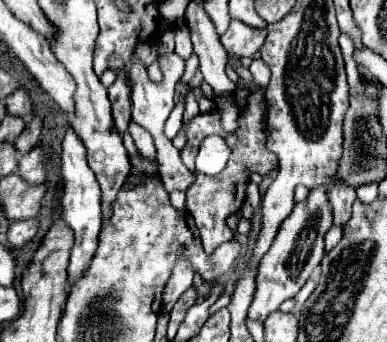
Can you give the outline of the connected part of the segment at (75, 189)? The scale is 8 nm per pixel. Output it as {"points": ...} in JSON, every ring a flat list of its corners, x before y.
{"points":[[68,127,64,141,62,141,62,177,64,177,64,197,62,197,62,219,72,227,74,231,74,247,70,255,70,267,68,267,68,279,70,283,76,281,86,265,90,263,94,249,98,247,98,233,102,225,102,209,100,209,100,185,94,179,94,171,88,165,86,147,80,141,80,137,74,133,72,127]]}

